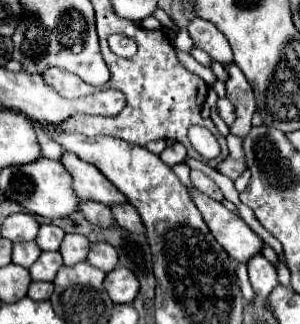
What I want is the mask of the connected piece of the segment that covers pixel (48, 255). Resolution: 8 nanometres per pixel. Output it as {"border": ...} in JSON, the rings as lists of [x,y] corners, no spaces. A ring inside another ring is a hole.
{"border":[[[43,252],[41,258],[29,268],[33,280],[43,280],[43,282],[53,282],[57,270],[63,266],[61,254],[59,252]]]}

